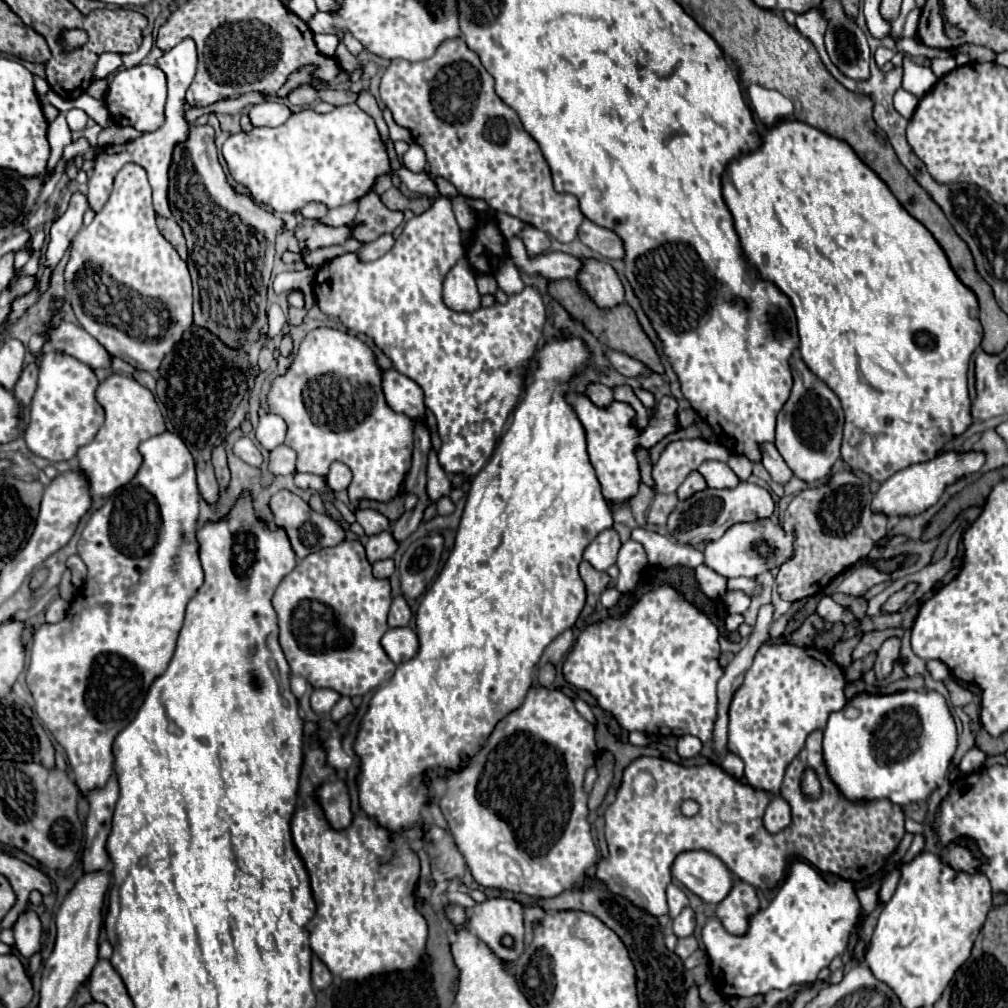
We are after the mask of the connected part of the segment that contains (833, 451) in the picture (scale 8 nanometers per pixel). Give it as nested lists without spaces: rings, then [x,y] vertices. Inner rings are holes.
[[[798,354],[790,358],[790,368],[794,374],[794,388],[788,402],[778,414],[776,448],[794,476],[812,484],[828,476],[834,462],[840,458],[844,412],[838,396],[810,372]]]

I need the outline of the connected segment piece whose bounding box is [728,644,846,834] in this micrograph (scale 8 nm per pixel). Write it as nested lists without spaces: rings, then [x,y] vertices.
[[[764,644],[754,656],[744,684],[734,694],[730,704],[728,750],[744,760],[744,774],[750,786],[774,794],[770,810],[764,814],[768,832],[776,834],[790,824],[790,806],[780,796],[784,772],[804,748],[806,736],[824,728],[828,716],[846,706],[844,686],[842,668],[832,662],[826,652],[790,644]]]

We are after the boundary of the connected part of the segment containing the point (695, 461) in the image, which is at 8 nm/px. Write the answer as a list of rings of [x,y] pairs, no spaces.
[[[676,440],[666,446],[658,464],[652,470],[652,478],[656,482],[654,492],[676,492],[688,472],[696,470],[704,460],[728,462],[728,458],[730,452],[722,444],[706,440]]]

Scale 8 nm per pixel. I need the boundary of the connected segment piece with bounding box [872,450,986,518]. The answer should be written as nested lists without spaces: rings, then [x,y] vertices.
[[[950,450],[950,452],[936,456],[934,460],[912,464],[912,466],[896,472],[894,476],[890,476],[886,482],[880,484],[878,492],[872,498],[872,512],[876,512],[876,514],[882,512],[888,518],[892,518],[892,516],[894,518],[918,516],[924,510],[928,510],[930,506],[934,506],[938,502],[938,498],[942,496],[942,492],[950,484],[978,472],[984,462],[986,462],[984,452],[954,452],[954,450]]]

